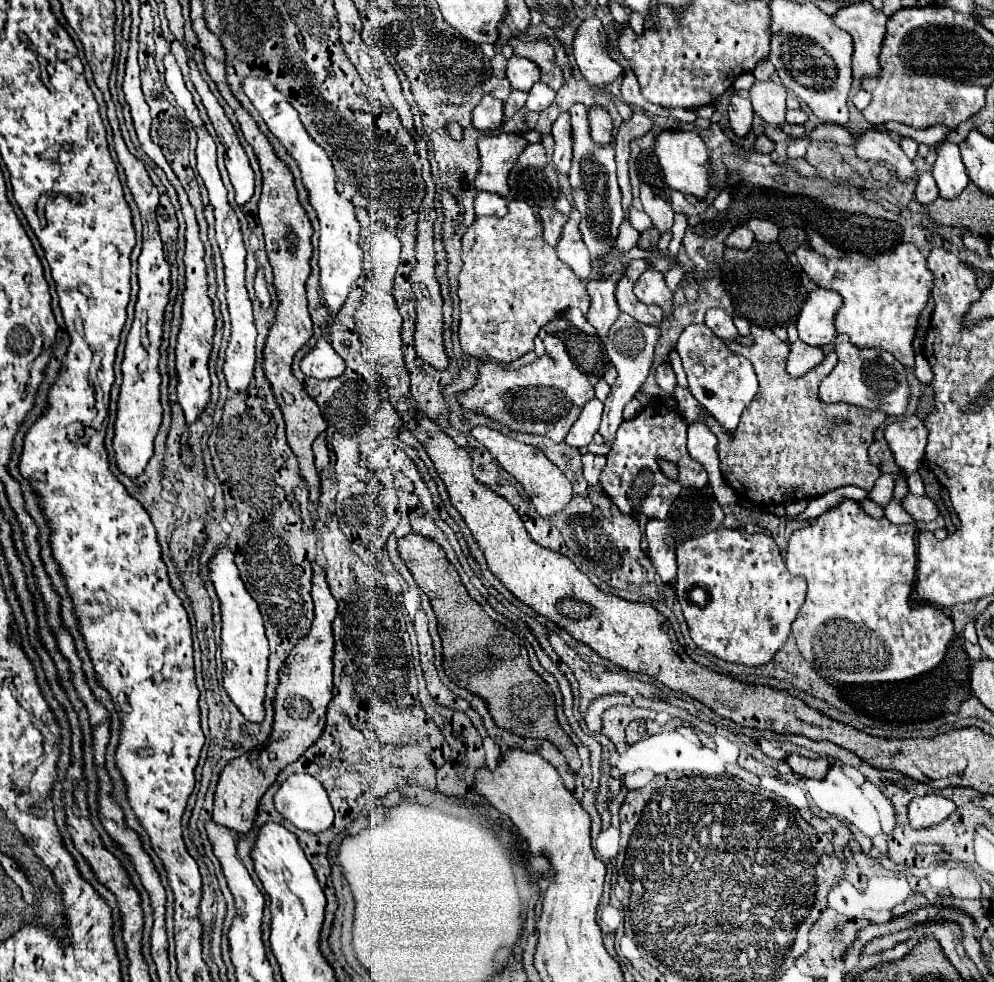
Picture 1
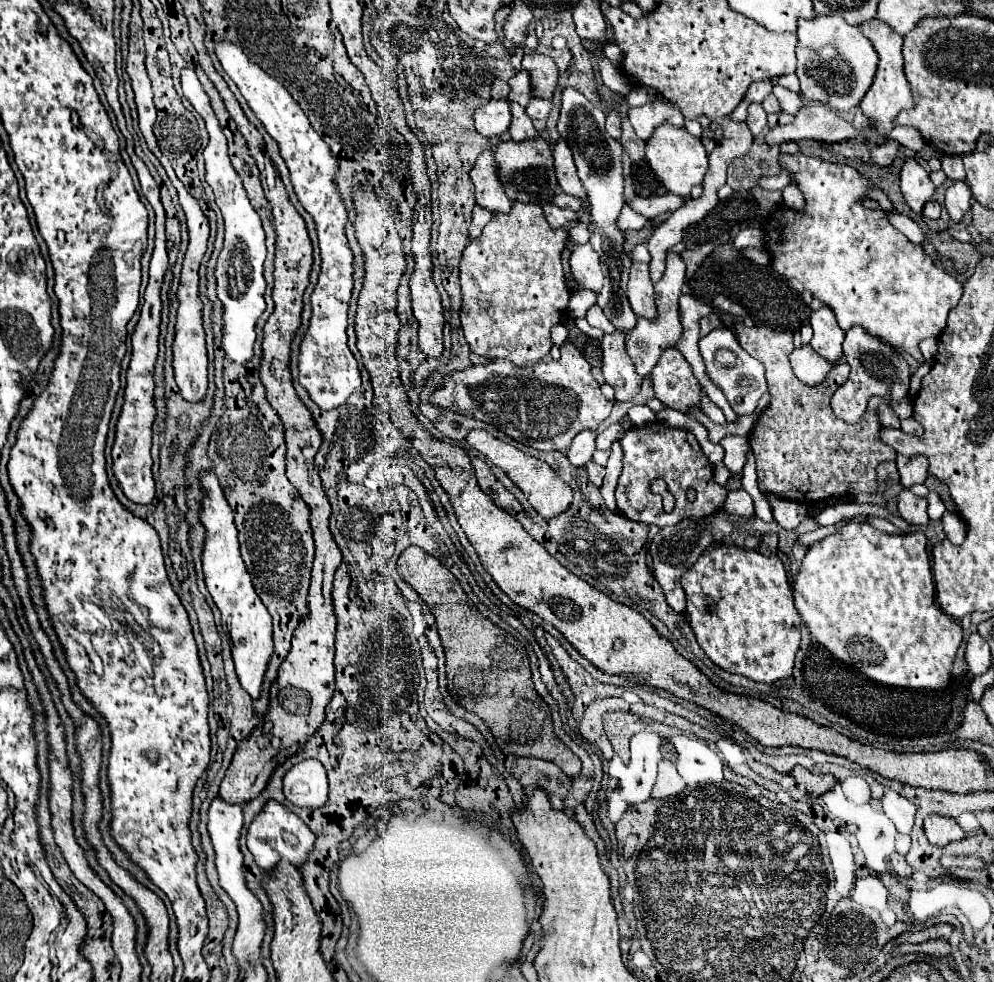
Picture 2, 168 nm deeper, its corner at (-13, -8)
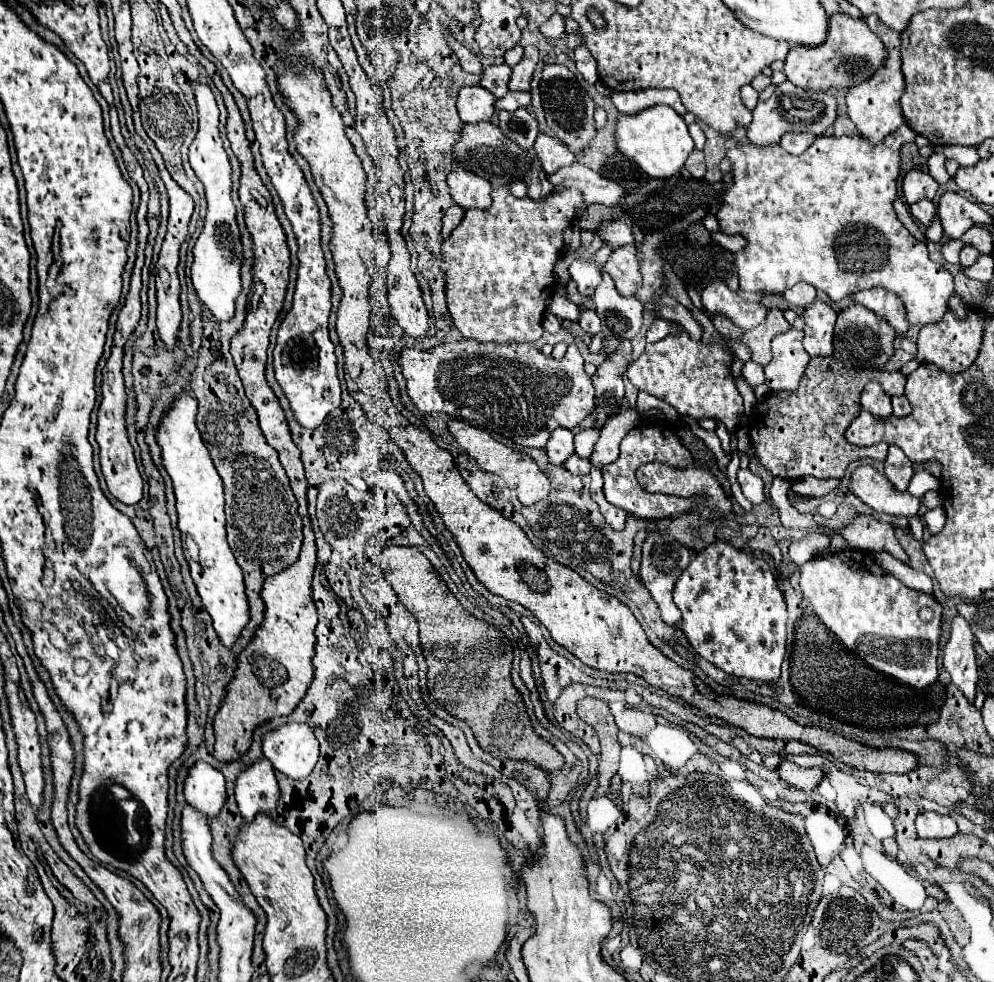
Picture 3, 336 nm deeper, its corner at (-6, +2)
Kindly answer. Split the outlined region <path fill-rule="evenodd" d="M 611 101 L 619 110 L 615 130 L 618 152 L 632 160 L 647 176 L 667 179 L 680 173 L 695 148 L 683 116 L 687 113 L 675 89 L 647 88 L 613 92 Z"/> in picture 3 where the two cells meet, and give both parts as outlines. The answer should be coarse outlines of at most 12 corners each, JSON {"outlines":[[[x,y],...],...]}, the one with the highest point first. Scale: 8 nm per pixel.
{"outlines":[[[647,88],[613,92],[610,99],[623,116],[655,105],[687,113],[675,89]],[[666,105],[619,114],[618,152],[647,176],[680,173],[695,148]]]}

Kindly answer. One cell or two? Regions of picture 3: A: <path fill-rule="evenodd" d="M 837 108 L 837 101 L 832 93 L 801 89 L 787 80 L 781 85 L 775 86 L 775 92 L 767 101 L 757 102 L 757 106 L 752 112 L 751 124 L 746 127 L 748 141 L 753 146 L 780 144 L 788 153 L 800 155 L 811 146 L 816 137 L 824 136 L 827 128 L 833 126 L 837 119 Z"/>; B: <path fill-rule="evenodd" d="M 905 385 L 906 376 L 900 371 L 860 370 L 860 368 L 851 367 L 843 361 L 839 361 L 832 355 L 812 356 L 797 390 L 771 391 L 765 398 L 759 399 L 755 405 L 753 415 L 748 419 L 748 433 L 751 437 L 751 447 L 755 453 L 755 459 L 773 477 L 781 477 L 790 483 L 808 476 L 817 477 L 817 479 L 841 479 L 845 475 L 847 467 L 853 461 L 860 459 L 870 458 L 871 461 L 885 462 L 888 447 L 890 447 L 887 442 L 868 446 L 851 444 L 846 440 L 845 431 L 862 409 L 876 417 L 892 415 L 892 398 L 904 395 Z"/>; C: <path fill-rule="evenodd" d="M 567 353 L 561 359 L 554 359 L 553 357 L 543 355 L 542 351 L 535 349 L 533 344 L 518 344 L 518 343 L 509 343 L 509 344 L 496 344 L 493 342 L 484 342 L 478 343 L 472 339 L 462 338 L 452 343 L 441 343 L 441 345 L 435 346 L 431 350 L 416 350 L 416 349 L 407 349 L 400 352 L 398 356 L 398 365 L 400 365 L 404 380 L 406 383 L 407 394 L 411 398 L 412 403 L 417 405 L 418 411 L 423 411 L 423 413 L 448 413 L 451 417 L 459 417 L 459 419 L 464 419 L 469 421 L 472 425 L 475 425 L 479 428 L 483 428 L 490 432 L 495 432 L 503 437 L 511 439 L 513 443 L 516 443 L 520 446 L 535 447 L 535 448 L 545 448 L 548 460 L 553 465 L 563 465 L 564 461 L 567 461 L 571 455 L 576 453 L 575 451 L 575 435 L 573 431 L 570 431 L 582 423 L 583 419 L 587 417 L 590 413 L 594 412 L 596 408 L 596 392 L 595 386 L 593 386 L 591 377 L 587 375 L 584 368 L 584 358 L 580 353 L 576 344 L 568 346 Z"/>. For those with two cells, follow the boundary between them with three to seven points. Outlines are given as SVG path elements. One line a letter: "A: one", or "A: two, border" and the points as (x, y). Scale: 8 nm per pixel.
A: two, border (816, 136), (808, 131), (788, 131), (780, 138), (780, 143)
B: two, border (891, 398), (876, 381), (871, 380), (860, 391), (859, 403), (862, 408)
C: two, border (569, 430), (566, 427), (555, 428), (546, 441), (545, 447)

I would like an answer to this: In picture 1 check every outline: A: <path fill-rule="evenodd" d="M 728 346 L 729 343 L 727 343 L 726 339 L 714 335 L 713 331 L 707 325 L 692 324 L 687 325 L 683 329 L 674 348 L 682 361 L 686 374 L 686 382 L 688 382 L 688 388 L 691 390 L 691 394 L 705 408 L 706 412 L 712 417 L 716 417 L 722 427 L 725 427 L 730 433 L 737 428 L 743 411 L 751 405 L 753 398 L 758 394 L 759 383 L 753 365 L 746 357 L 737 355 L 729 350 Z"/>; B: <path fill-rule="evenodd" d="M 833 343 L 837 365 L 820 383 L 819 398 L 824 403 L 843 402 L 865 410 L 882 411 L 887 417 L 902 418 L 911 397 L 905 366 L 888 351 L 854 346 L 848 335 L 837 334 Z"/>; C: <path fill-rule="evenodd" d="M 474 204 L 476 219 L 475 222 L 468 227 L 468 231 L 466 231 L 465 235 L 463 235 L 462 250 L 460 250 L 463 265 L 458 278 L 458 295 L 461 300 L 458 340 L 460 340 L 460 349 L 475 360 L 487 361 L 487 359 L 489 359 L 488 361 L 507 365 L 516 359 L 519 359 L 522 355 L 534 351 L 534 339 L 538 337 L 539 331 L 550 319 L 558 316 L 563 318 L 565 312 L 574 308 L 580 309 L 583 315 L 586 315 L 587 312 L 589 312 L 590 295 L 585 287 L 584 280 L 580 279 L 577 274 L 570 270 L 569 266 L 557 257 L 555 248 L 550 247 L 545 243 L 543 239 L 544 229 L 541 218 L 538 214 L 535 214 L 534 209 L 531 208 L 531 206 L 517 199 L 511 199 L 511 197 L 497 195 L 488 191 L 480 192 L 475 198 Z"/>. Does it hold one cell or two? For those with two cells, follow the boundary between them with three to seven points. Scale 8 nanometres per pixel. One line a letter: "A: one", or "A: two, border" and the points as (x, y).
A: one
B: one
C: two, border (511, 199), (507, 205), (508, 210), (504, 215), (496, 216), (492, 214), (476, 217)

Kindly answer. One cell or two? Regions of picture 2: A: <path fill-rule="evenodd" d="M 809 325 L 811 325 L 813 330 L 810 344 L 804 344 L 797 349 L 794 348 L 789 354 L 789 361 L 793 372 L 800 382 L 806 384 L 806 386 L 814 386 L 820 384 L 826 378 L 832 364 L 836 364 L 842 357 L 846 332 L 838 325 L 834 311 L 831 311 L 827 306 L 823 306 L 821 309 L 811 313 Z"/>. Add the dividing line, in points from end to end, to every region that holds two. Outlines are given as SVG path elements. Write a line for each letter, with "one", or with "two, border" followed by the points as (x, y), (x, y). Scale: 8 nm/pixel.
A: two, border (810, 344), (816, 352), (832, 363)

